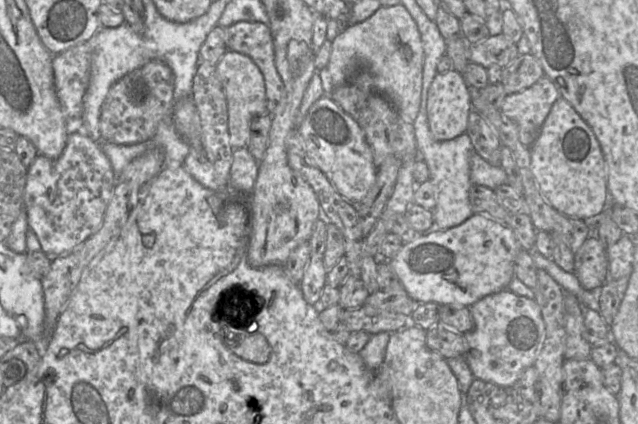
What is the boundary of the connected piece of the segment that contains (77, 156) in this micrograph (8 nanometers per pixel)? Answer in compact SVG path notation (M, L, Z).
M83 131L68 134L65 149L57 159L38 153L27 169L24 210L41 251L49 257L58 257L94 234L103 222L115 185L116 176L108 157Z

